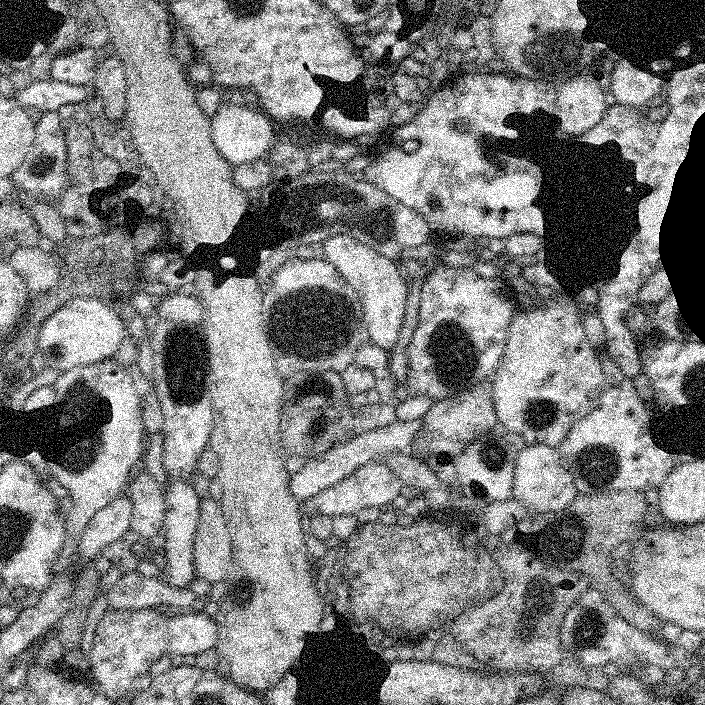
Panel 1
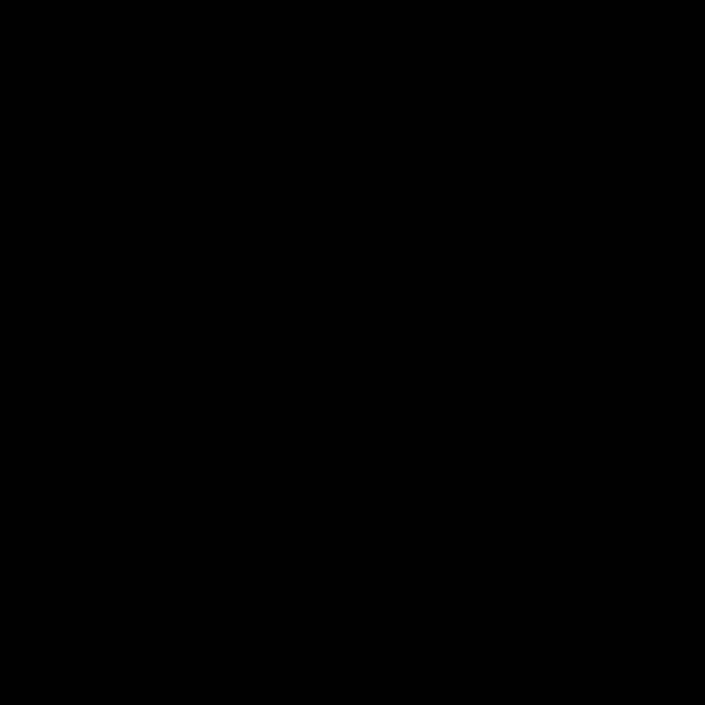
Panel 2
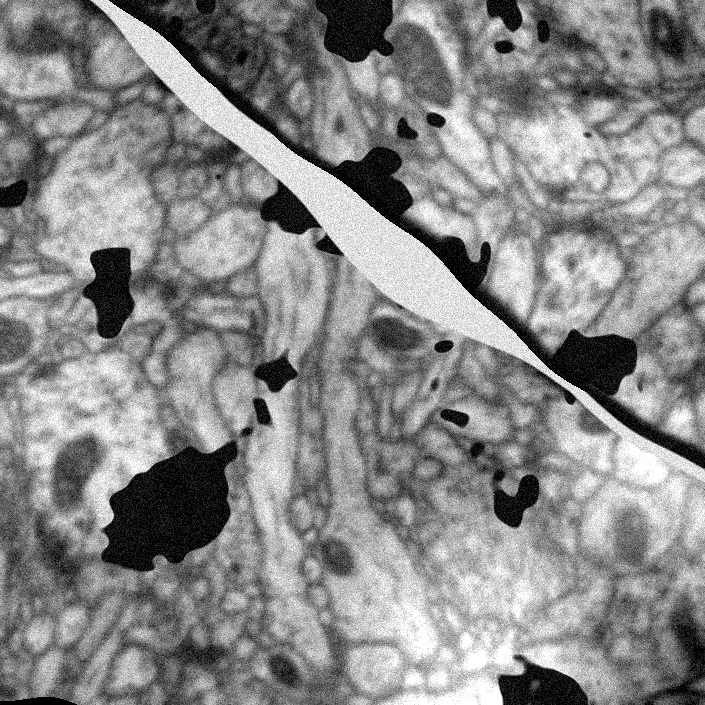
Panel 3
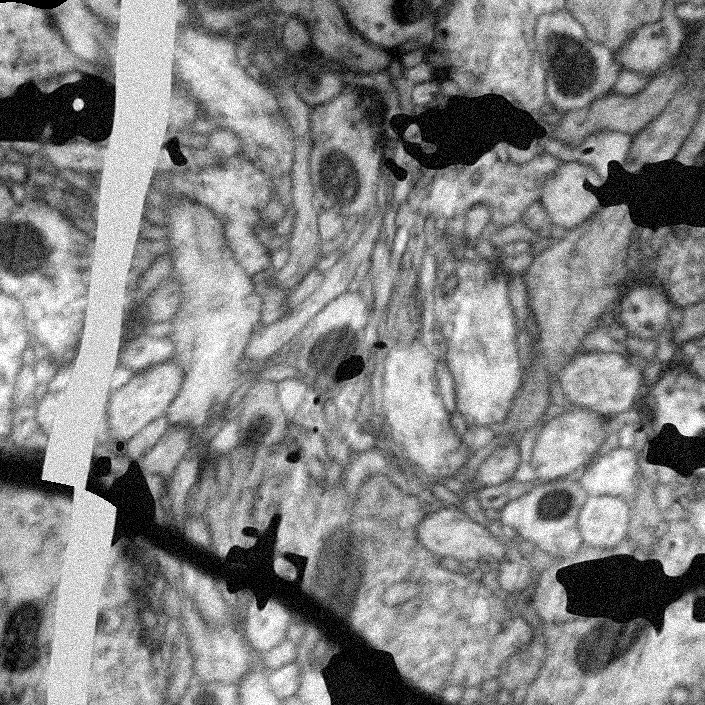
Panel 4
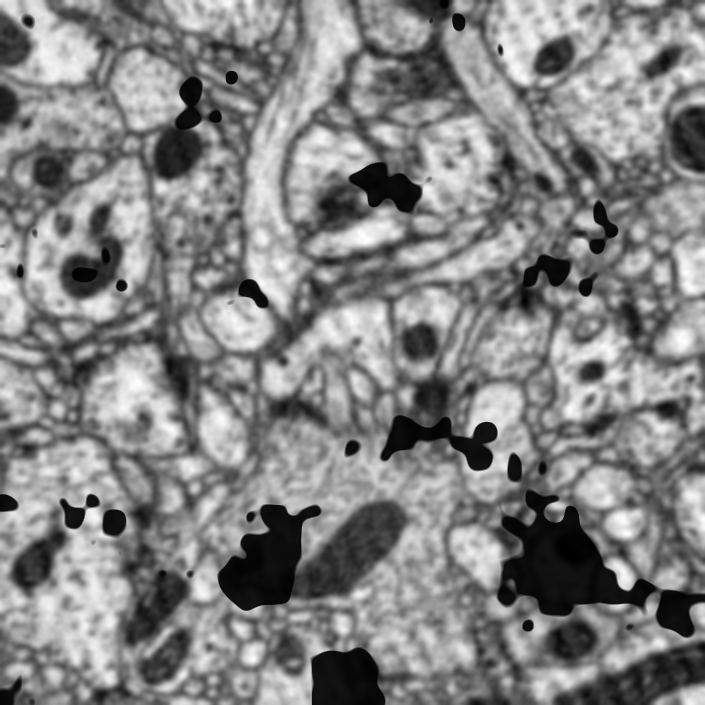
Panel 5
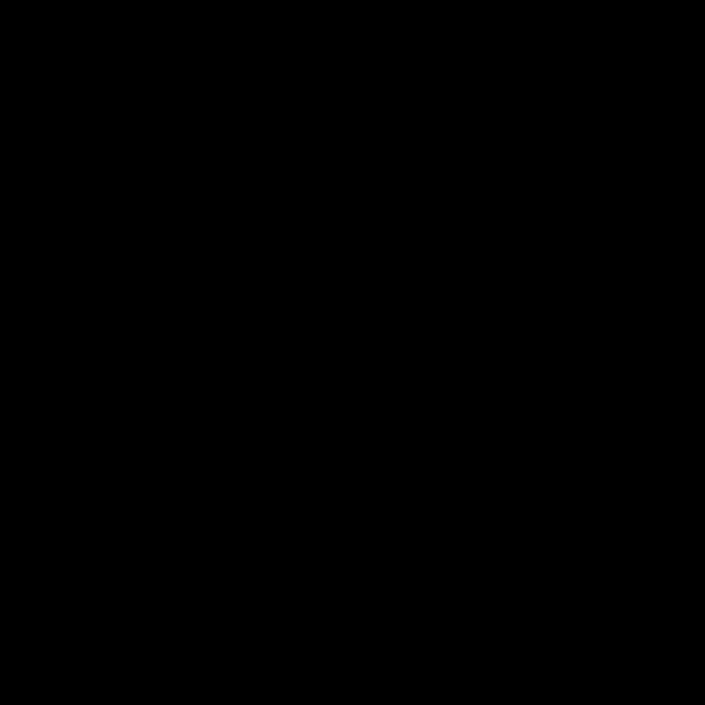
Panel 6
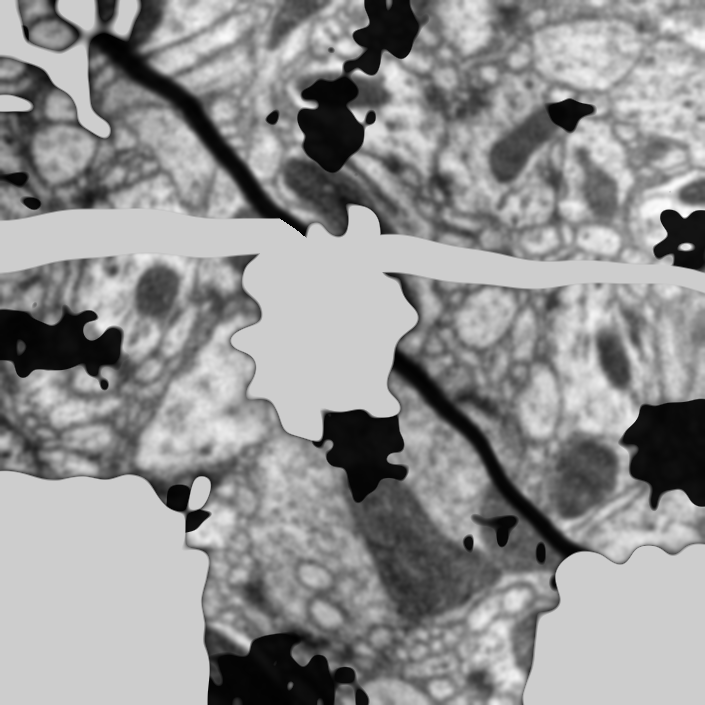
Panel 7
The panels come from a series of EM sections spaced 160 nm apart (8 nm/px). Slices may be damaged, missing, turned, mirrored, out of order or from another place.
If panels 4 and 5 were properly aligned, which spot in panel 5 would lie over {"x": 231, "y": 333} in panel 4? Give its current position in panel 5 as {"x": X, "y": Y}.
{"x": 287, "y": 284}

